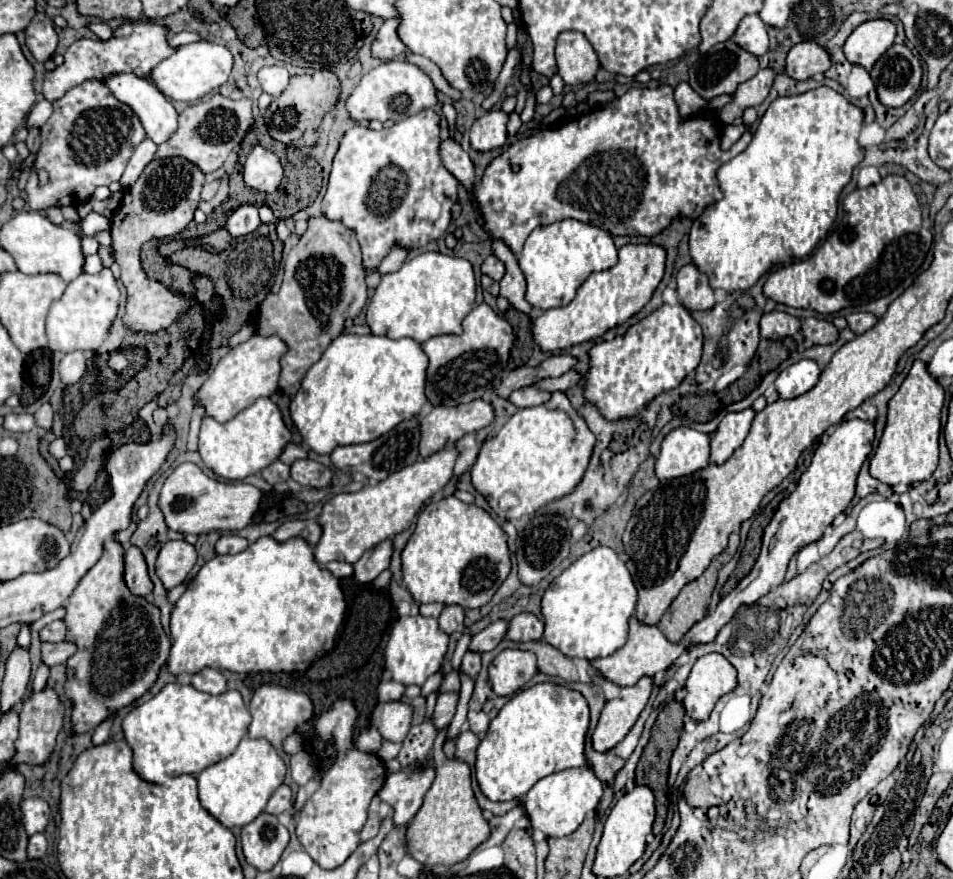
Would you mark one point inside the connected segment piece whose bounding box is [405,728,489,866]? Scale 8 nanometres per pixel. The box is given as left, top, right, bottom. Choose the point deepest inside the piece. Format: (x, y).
(448, 827)

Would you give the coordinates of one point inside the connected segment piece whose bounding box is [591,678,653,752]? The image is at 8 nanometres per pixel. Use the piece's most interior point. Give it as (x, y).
(617, 718)

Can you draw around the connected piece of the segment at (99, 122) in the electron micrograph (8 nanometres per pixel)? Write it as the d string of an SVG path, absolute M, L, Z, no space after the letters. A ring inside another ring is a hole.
M87 80L53 102L51 118L41 126L41 148L27 180L27 204L35 212L51 206L79 206L91 198L97 186L119 180L133 150L147 138L137 114L119 102L105 82ZM37 170L49 172L49 182L39 186Z

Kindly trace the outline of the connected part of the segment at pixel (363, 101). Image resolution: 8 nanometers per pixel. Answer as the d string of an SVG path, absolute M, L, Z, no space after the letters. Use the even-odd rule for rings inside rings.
M387 60L381 66L373 68L369 74L361 78L361 82L353 88L347 110L349 116L355 120L405 120L409 116L419 114L421 110L433 108L437 104L437 88L433 80L423 72L419 66L401 62L401 60Z

